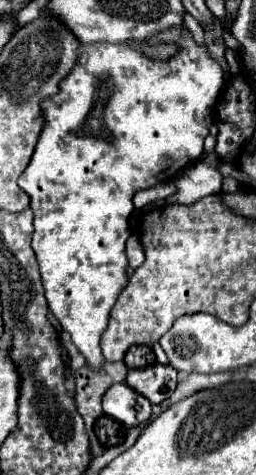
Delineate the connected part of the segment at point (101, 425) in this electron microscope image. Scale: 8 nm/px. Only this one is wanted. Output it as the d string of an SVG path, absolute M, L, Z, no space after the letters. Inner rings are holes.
M101 415L101 419L97 419L97 423L95 423L95 433L103 447L113 447L113 445L121 445L125 441L127 427L117 423L109 415ZM119 435L121 435L121 441L119 441Z

